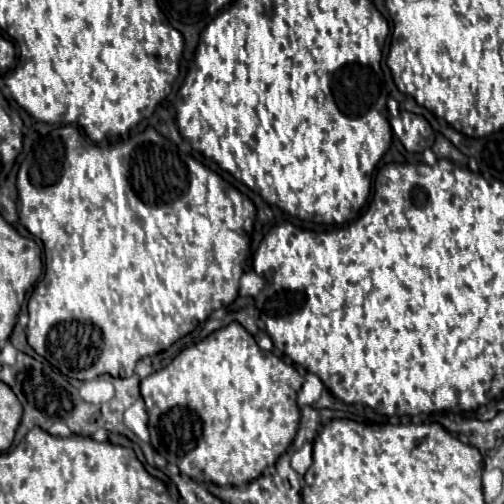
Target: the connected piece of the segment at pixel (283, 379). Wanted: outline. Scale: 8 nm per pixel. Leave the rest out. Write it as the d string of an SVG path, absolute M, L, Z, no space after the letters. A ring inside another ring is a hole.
M231 322L225 328L219 328L215 332L211 332L207 338L203 338L201 342L185 348L183 352L179 352L171 364L167 364L163 370L157 370L153 374L149 374L147 378L141 380L141 396L147 404L147 414L149 414L149 432L151 432L151 444L153 448L163 454L167 458L167 462L177 464L179 470L183 474L187 474L189 478L193 478L199 484L205 482L213 482L219 486L231 484L231 486L245 486L251 480L255 480L257 476L261 476L261 472L267 466L273 466L277 462L277 458L287 452L287 448L291 446L295 434L297 434L297 426L299 426L299 406L297 406L297 392L303 386L305 378L297 372L297 368L293 364L285 364L281 358L277 358L273 352L265 352L257 346L255 338L239 324L239 322Z

